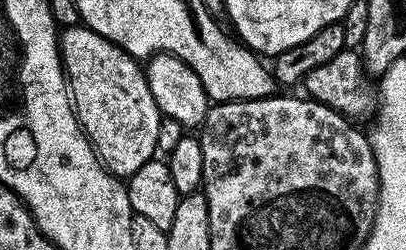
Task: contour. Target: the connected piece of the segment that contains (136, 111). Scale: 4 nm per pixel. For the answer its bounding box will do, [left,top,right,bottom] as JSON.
[59,23,161,179]

